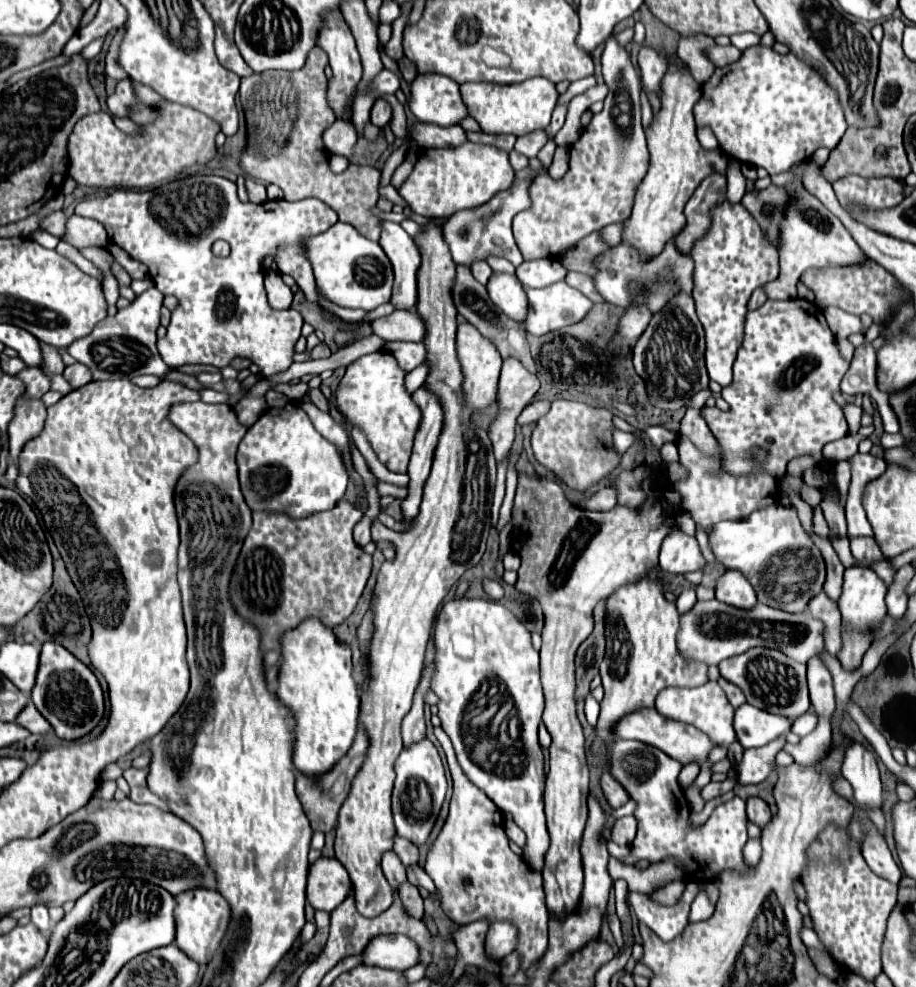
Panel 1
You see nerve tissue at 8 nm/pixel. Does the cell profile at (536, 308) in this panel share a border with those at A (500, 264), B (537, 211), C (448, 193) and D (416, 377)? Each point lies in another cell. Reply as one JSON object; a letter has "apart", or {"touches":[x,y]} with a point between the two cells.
{"A":"apart","B":"apart","C":"apart","D":"apart"}

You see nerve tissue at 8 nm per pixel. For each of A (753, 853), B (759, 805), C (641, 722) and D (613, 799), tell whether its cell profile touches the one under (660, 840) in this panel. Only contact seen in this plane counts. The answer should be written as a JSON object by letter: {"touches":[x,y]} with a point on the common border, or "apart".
{"A":{"touches":[743,854]},"B":{"touches":[745,810]},"C":{"touches":[652,746]},"D":{"touches":[620,784]}}

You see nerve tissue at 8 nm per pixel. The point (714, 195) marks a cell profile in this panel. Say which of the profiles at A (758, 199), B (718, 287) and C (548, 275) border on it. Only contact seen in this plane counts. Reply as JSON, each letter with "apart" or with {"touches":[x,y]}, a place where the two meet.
{"A":"apart","B":{"touches":[710,225]},"C":"apart"}

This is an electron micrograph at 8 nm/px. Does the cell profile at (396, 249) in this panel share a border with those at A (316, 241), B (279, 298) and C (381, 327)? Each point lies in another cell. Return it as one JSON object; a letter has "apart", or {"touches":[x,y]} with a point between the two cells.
{"A":{"touches":[391,267]},"B":"apart","C":{"touches":[403,310]}}

